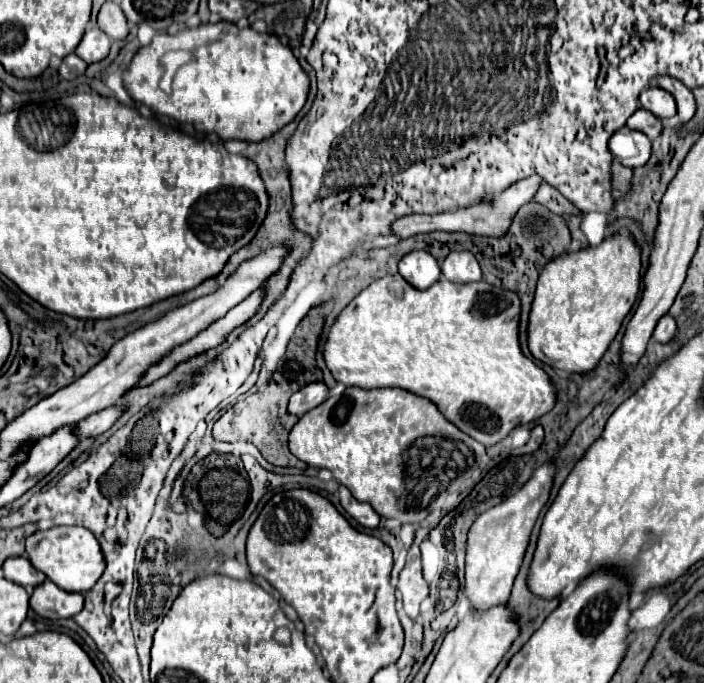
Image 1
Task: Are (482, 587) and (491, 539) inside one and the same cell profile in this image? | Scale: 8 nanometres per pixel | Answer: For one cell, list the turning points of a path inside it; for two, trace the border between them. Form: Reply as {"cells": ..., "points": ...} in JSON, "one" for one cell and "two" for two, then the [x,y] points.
{"cells":"one","points":[[487,582]]}

